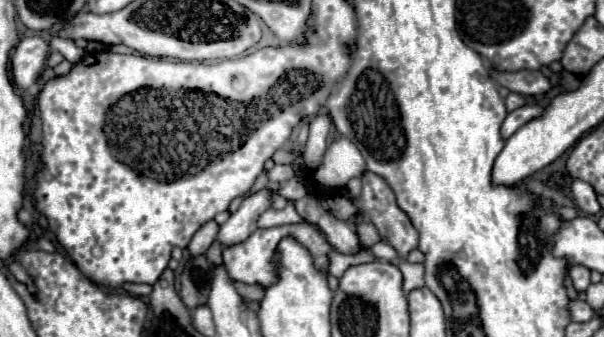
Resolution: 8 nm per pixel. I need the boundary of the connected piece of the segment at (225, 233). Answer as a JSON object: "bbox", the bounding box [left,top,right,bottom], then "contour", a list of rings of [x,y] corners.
{"bbox":[217,190,271,248],"contour":[[[261,190],[249,198],[243,200],[239,210],[219,228],[217,240],[221,248],[229,248],[233,244],[239,244],[251,236],[251,232],[257,230],[257,218],[261,212],[265,212],[271,206],[271,196],[267,190]]]}

